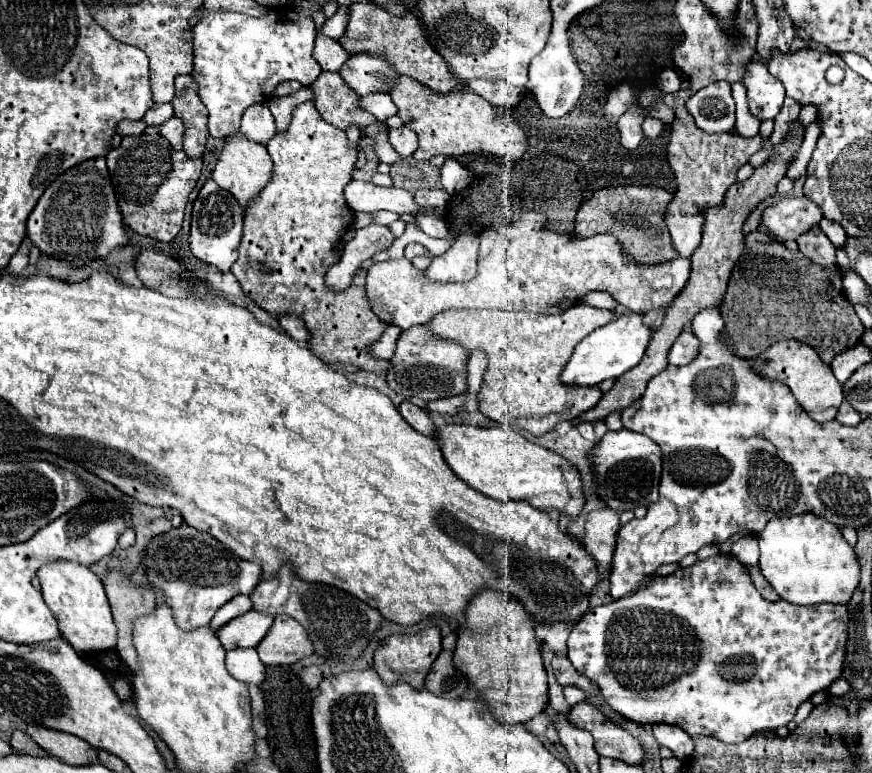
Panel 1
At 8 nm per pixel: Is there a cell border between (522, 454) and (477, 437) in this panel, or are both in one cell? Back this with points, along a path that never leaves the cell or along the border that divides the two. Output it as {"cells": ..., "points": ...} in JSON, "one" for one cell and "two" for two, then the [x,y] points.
{"cells":"one","points":[[500,443]]}

